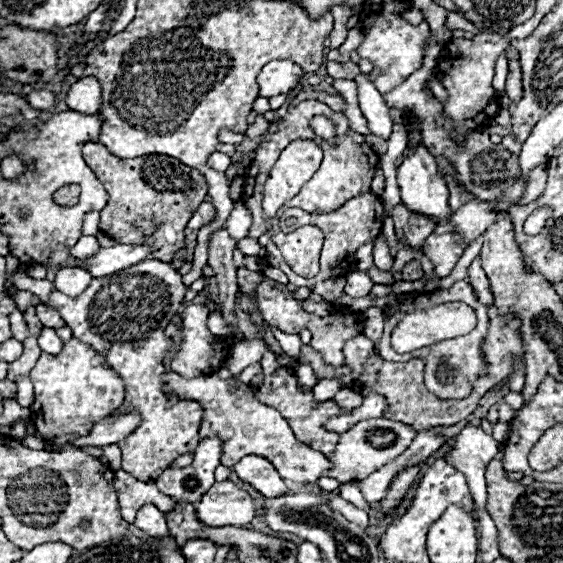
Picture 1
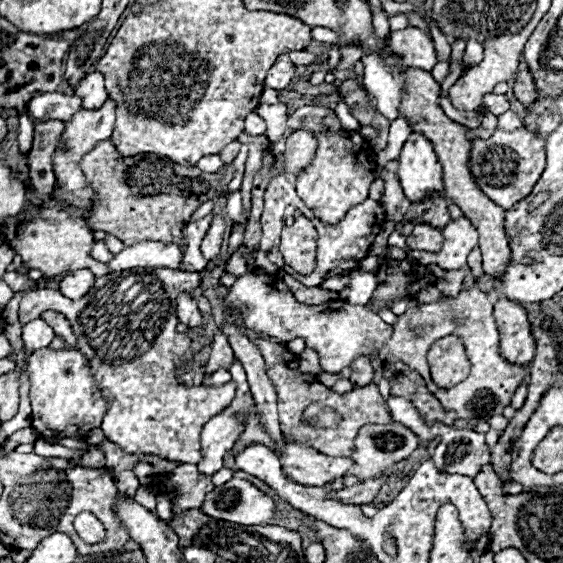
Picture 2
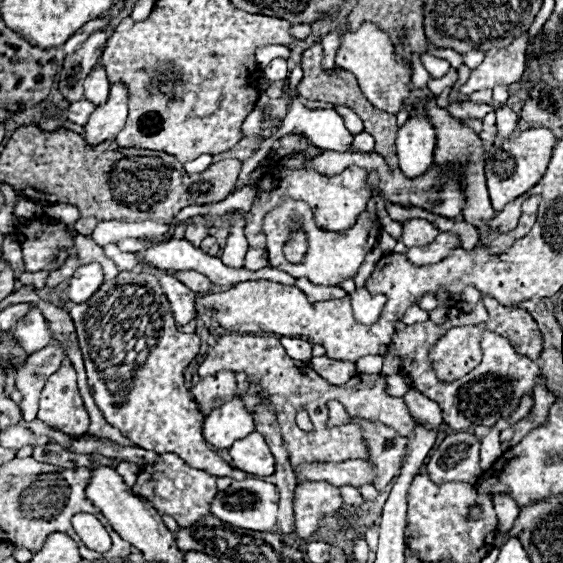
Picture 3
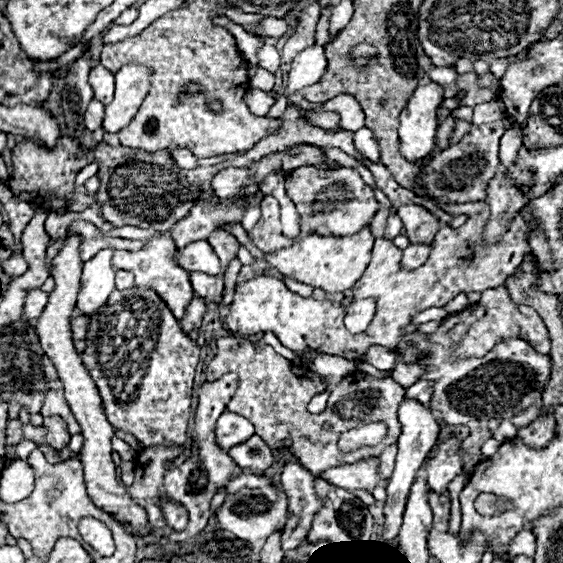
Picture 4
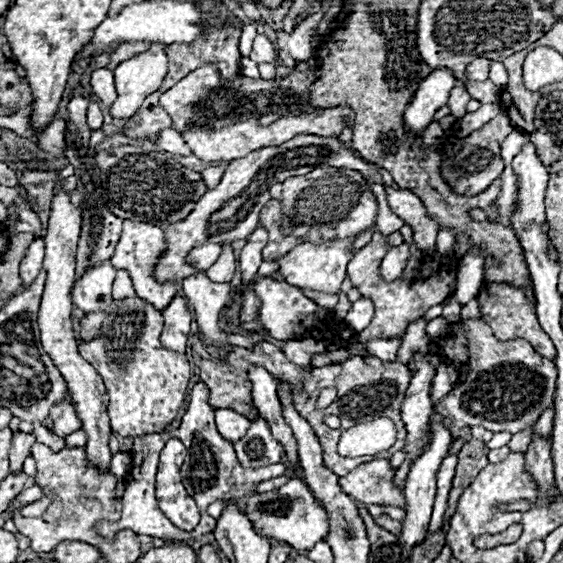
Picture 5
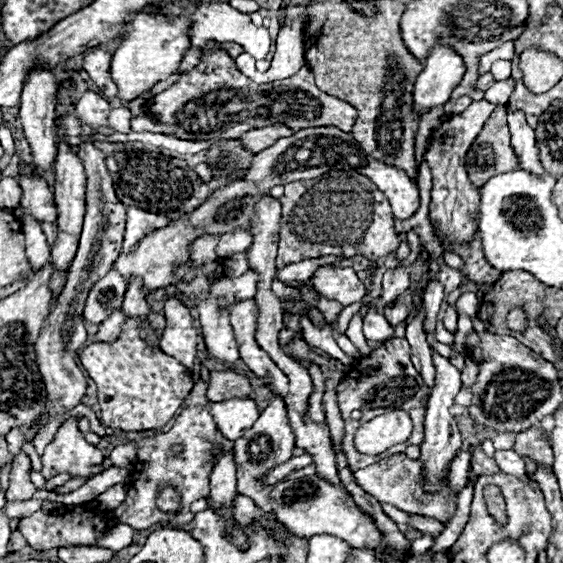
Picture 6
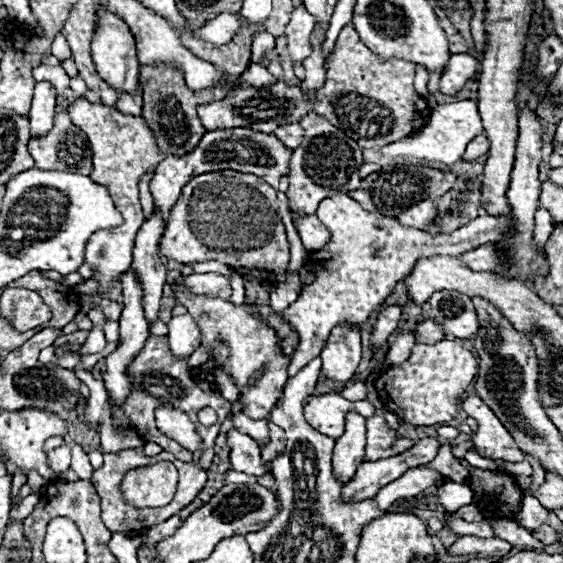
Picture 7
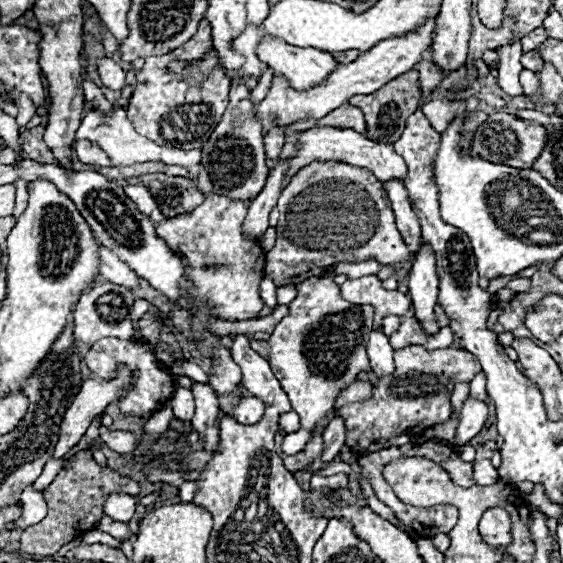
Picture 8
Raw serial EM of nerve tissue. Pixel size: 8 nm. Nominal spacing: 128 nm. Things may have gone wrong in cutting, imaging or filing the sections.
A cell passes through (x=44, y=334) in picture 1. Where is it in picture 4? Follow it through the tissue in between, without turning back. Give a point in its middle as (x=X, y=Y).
(x=35, y=303)

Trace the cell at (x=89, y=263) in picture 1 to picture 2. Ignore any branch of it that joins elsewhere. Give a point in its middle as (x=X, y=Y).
(x=144, y=255)

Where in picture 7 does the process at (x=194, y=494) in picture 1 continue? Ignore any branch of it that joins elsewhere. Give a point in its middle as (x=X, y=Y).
(x=326, y=415)

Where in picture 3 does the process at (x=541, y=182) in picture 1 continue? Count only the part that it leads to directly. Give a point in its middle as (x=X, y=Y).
(x=516, y=163)

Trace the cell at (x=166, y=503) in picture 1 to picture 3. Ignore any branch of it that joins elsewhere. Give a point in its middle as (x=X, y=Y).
(x=127, y=470)

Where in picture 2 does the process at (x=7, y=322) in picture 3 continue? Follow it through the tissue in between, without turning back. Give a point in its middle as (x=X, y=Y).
(x=130, y=342)

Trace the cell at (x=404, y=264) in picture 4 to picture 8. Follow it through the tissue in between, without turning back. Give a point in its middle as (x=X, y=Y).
(x=319, y=349)

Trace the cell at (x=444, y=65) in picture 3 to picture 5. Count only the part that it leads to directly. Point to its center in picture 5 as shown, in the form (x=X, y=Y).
(x=459, y=100)

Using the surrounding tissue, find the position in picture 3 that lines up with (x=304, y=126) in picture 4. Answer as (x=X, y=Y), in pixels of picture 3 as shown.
(x=304, y=129)

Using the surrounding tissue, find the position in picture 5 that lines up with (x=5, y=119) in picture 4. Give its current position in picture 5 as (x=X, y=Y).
(x=1, y=118)

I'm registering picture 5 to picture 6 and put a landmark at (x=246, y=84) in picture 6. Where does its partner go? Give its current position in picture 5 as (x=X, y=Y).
(x=242, y=82)

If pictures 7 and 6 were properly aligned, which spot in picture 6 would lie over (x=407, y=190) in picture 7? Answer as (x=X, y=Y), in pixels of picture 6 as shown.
(x=155, y=187)

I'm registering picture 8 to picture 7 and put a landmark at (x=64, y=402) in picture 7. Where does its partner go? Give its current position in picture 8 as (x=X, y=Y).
(x=498, y=404)

